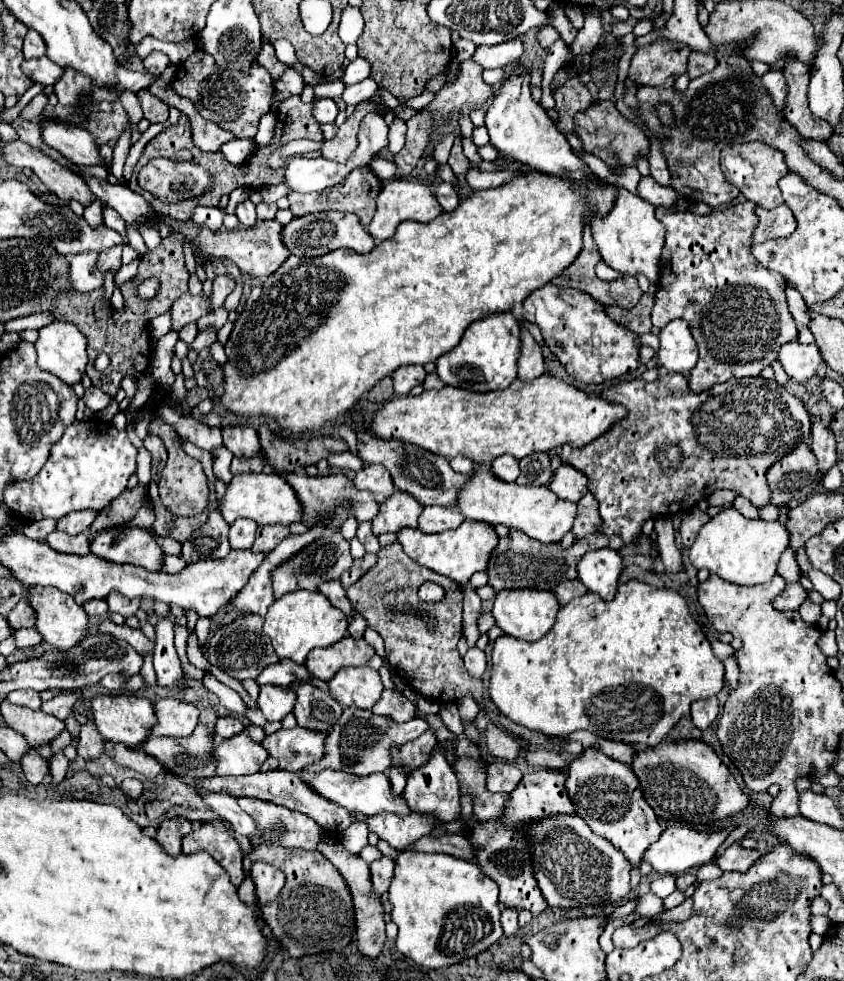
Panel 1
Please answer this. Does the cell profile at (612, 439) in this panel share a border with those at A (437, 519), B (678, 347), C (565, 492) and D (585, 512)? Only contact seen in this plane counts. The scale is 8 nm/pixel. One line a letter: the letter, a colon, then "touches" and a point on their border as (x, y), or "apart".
A: apart
B: touches (676, 372)
C: touches (579, 471)
D: touches (598, 509)

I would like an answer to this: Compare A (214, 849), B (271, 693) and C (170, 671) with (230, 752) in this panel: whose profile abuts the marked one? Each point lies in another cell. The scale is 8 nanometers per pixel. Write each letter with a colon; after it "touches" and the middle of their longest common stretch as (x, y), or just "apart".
A: apart
B: apart
C: apart

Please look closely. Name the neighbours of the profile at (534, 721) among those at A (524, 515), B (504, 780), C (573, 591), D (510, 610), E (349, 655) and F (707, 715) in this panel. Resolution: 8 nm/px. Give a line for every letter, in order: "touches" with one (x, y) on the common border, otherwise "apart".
A: apart
B: apart
C: touches (573, 599)
D: touches (538, 638)
E: apart
F: touches (698, 700)

